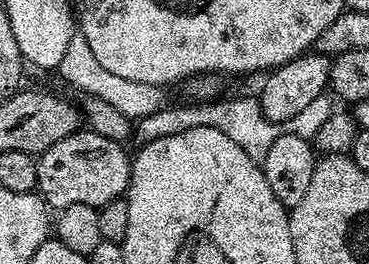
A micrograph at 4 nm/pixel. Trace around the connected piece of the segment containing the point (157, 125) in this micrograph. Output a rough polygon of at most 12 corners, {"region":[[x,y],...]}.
{"region":[[257,97],[167,104],[134,122],[133,145],[216,128],[261,164],[279,123]]}

